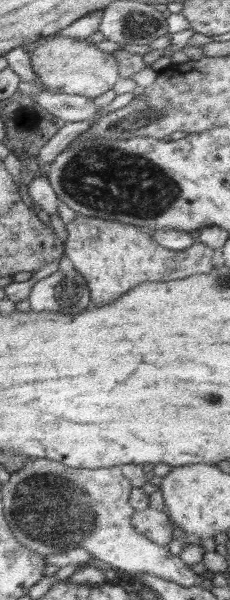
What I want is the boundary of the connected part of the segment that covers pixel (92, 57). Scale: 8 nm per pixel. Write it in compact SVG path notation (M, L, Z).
M62 36L48 39L34 48L30 60L41 84L55 94L79 95L91 100L112 89L120 76L116 59L97 48L91 39L77 40Z

